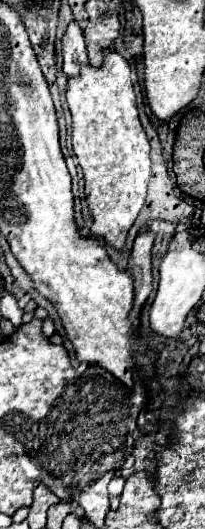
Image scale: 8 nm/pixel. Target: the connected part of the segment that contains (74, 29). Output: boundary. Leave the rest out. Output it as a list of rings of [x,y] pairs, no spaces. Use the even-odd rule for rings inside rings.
[[[71,22],[63,38],[63,72],[71,78],[81,72],[81,66],[89,64],[83,30],[77,22]]]

